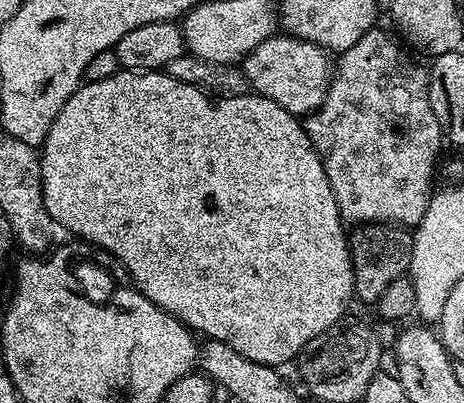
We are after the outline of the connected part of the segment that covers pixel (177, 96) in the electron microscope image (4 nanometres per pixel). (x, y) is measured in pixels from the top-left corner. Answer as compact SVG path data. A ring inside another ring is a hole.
M119 72L108 79L100 80L99 82L87 81L78 87L78 91L67 100L64 108L60 108L60 116L56 116L46 141L40 147L40 157L42 159L44 208L48 208L52 220L58 223L63 231L71 230L72 233L79 234L84 241L91 242L92 245L99 246L102 250L107 250L112 257L118 258L119 264L130 273L130 278L134 281L131 282L133 289L138 290L148 300L152 300L152 304L156 304L164 312L176 316L199 335L206 334L202 336L215 342L228 344L228 348L236 348L236 352L240 352L240 356L248 356L248 360L252 360L256 364L282 368L285 362L293 363L313 338L325 334L326 331L331 330L333 326L337 326L343 321L342 313L345 312L346 305L352 302L354 298L354 269L350 259L348 230L345 230L347 227L344 225L344 219L338 213L338 205L336 204L336 196L332 192L332 184L328 184L324 164L320 160L312 140L306 134L305 125L295 115L289 114L284 108L280 108L280 104L268 100L264 95L247 92L214 97L198 89L197 86L184 84L180 80L176 80L171 74L165 72Z

